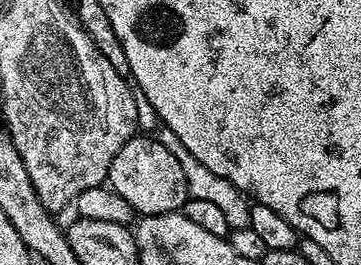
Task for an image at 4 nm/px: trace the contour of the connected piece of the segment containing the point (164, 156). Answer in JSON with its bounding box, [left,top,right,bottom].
[108,135,190,217]

